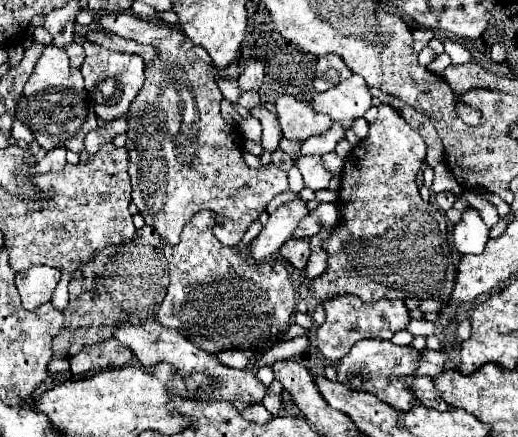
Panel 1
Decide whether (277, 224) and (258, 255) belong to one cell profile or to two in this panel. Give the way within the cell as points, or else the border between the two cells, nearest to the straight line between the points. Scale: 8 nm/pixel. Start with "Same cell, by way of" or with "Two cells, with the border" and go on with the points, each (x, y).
Same cell, by way of (272, 242)

